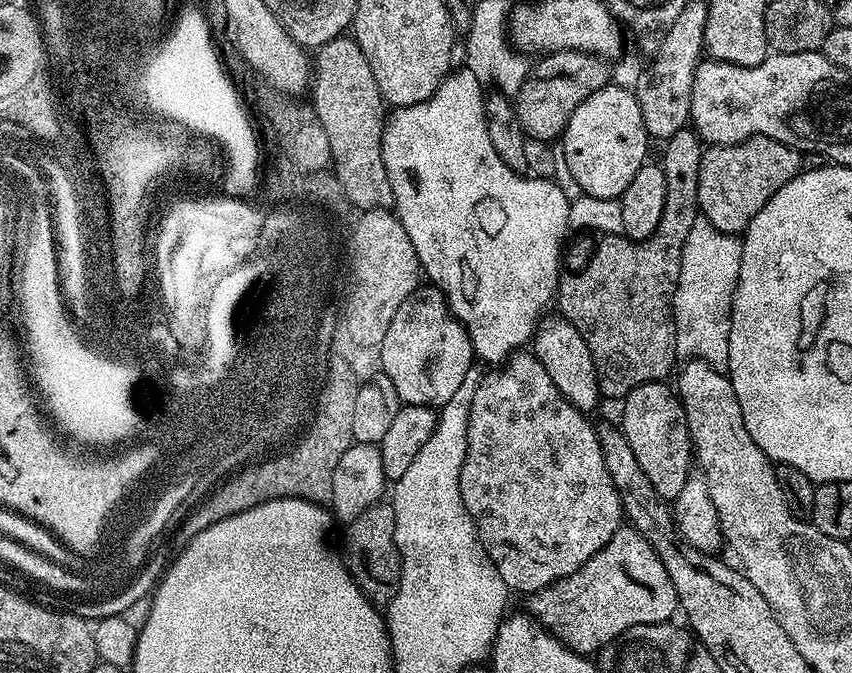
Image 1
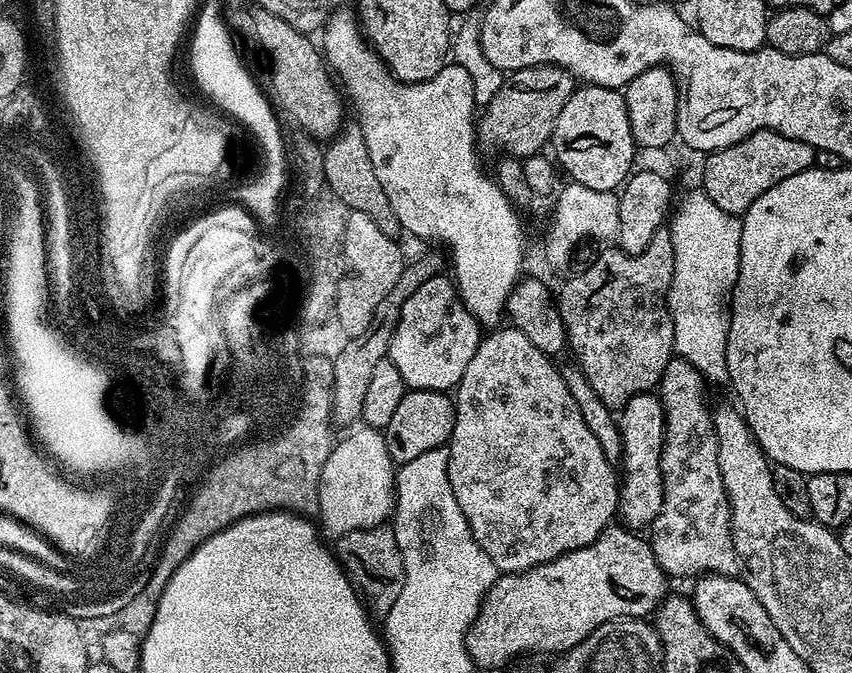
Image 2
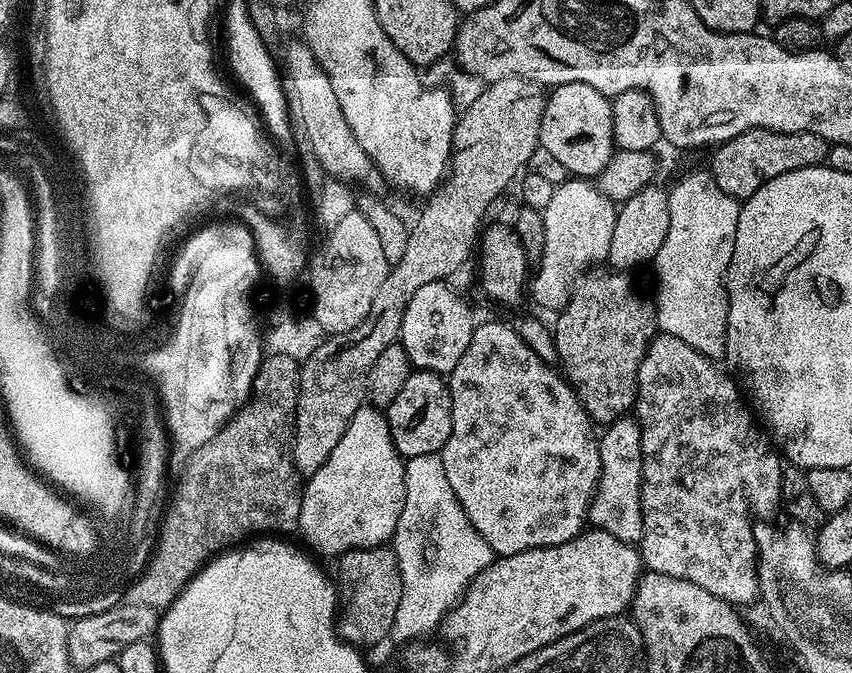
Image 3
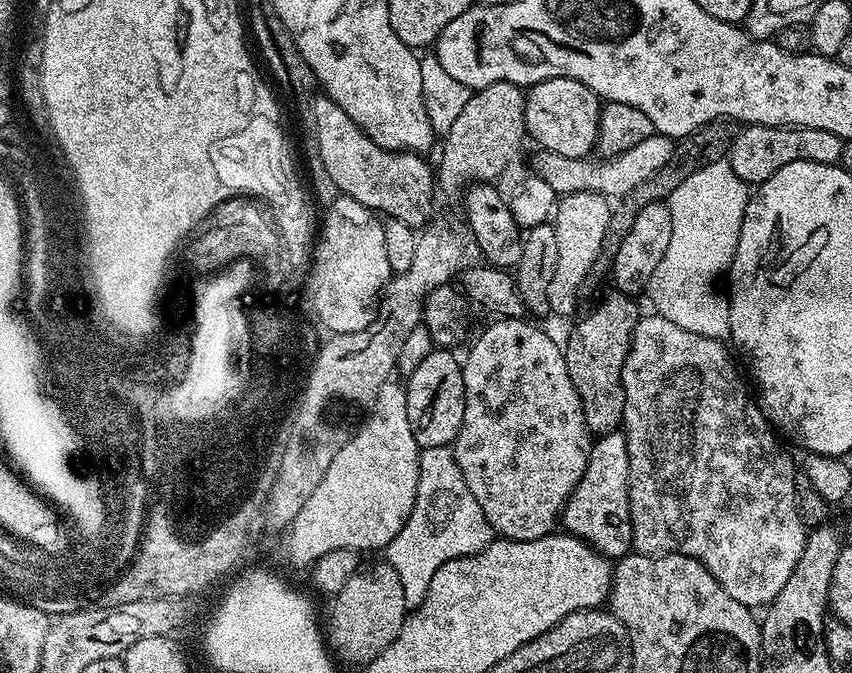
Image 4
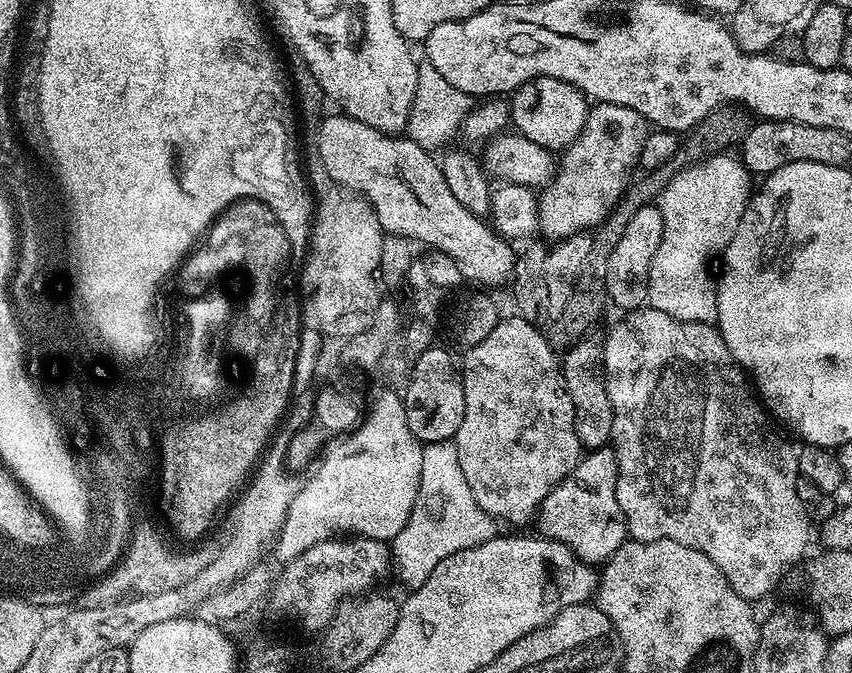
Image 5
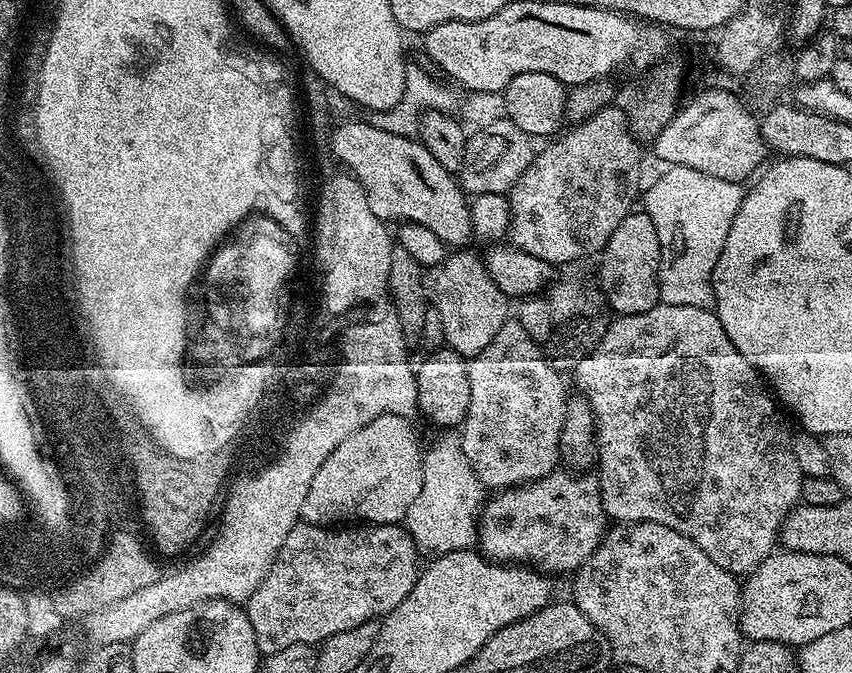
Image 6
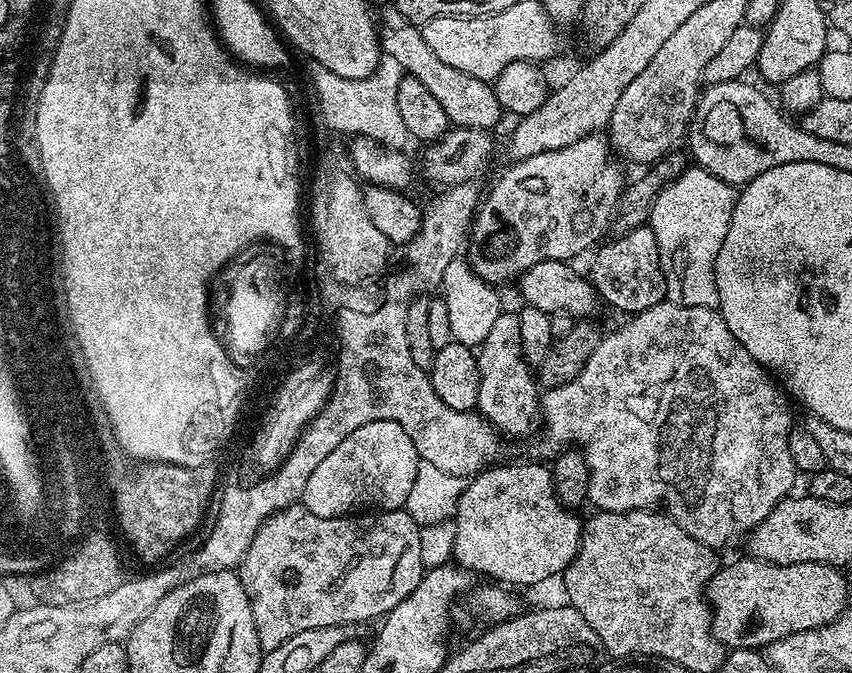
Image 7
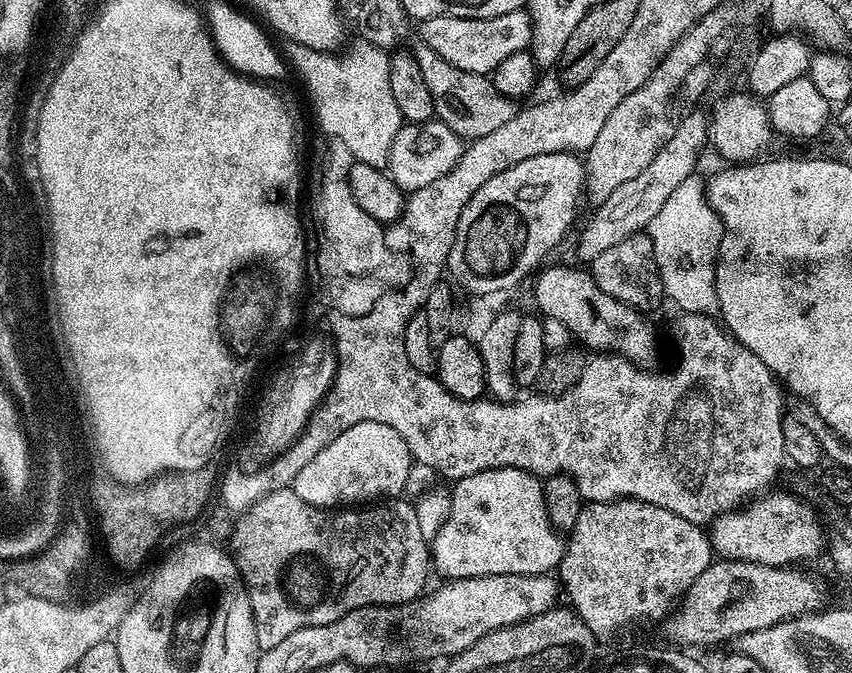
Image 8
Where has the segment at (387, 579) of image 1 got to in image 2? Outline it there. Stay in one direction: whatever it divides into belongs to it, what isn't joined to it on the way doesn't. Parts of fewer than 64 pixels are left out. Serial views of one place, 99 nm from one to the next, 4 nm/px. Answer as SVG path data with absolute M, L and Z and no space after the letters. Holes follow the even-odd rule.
M383 523L376 528L354 530L339 537L334 544L334 555L348 575L352 587L359 591L369 613L376 618L388 616L390 606L398 602L398 594L402 594L402 586L406 582L402 554L391 526Z

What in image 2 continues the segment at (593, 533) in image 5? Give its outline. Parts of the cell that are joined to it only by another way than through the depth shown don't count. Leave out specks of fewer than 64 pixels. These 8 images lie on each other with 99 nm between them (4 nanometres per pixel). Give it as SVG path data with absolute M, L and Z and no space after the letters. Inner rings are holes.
M643 392L619 409L618 423L622 438L622 479L620 485L620 507L618 516L623 527L629 530L647 529L656 521L658 510L664 501L664 479L662 478L662 450L664 449L664 404L659 395Z

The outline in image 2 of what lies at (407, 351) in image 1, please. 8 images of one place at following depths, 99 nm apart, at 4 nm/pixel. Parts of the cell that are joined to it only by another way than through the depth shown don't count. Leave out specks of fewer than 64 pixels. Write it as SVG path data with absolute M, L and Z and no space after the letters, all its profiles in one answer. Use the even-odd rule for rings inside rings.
M418 286L400 307L400 317L388 343L387 359L398 366L405 389L448 394L462 374L466 374L466 366L474 358L481 339L482 325L474 317L470 317L470 322L424 322L424 288Z

